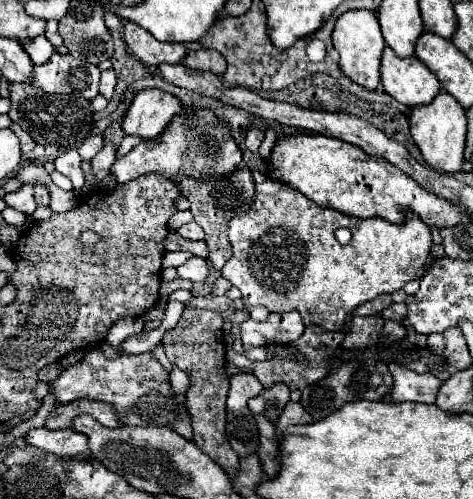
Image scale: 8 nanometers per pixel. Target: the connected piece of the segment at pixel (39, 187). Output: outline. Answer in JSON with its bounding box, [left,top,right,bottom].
[35,183,49,207]

